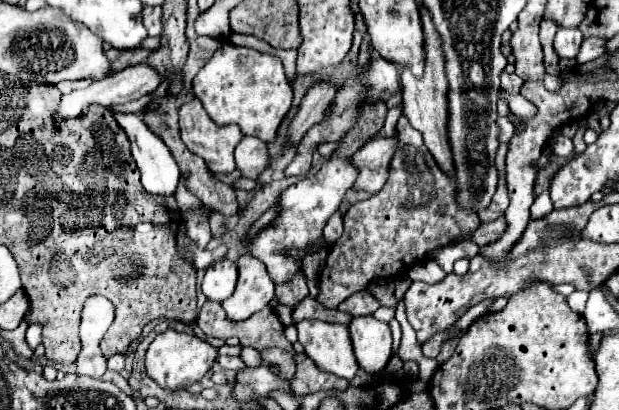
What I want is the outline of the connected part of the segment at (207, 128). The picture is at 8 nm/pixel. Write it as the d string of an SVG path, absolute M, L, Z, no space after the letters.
M190 100L180 108L180 132L182 132L182 140L184 144L198 154L200 158L204 158L208 170L214 176L220 174L230 174L234 172L236 164L234 164L234 148L236 144L244 138L244 134L238 130L238 126L228 124L228 126L218 126L210 120L210 116L206 114L206 110L202 108L202 104L198 100Z

